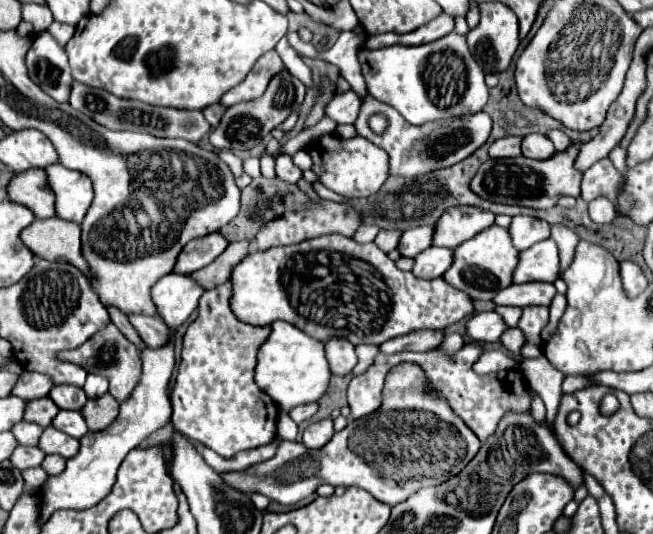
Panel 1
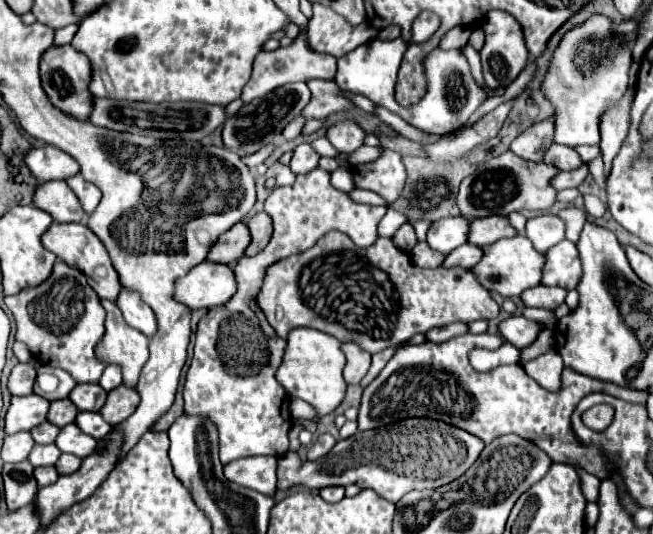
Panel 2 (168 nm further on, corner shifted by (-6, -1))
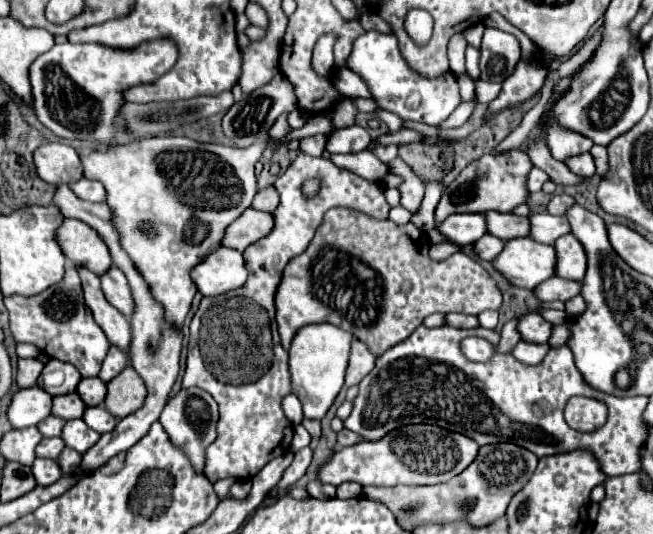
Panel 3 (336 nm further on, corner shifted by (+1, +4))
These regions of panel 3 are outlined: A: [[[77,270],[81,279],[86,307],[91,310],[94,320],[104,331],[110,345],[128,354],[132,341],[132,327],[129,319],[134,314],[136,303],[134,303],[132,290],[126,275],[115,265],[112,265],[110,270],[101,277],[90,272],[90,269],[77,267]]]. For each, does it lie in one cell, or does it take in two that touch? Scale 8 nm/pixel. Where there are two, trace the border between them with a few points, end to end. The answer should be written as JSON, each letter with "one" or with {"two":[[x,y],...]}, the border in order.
{"A":{"two":[[101,277],[100,286],[102,293],[128,319]]}}

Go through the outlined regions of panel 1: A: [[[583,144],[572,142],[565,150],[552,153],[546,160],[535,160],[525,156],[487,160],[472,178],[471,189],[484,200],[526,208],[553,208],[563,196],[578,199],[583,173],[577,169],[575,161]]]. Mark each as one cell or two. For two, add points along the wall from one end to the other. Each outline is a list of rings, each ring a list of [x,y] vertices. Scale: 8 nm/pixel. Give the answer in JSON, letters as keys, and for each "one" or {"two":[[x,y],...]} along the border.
{"A":"one"}

